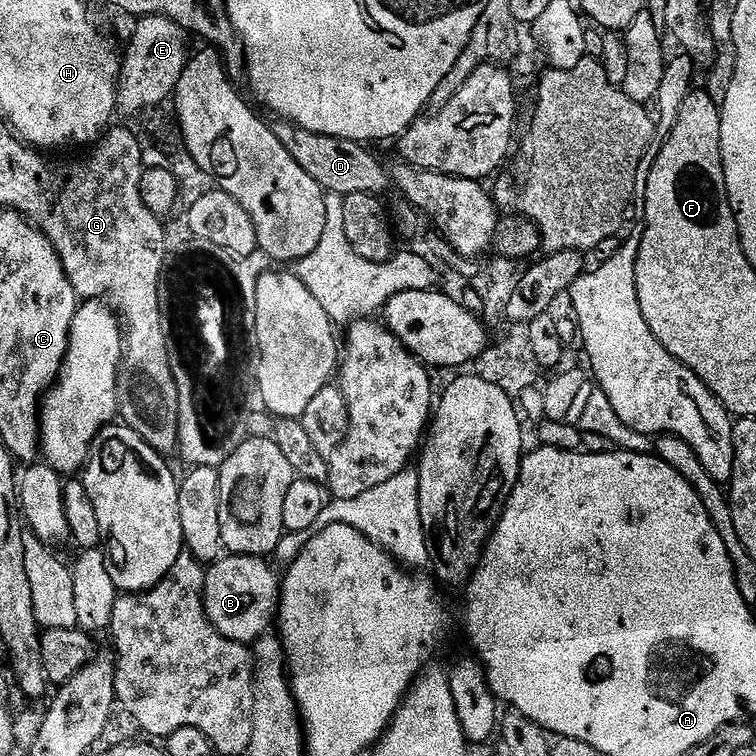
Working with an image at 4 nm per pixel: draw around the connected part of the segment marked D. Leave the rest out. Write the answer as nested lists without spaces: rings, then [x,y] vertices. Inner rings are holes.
[[[277,119],[271,125],[272,133],[286,146],[290,158],[318,182],[325,192],[333,192],[346,197],[350,194],[370,194],[380,196],[390,188],[390,172],[372,152],[367,152],[363,143],[354,140],[339,140],[326,134],[314,134],[305,128],[297,128],[295,124]]]

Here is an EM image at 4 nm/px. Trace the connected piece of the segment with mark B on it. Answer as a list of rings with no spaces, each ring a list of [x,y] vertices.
[[[228,554],[213,561],[205,571],[204,609],[208,621],[230,641],[251,645],[277,619],[282,580],[268,563],[265,557]]]

